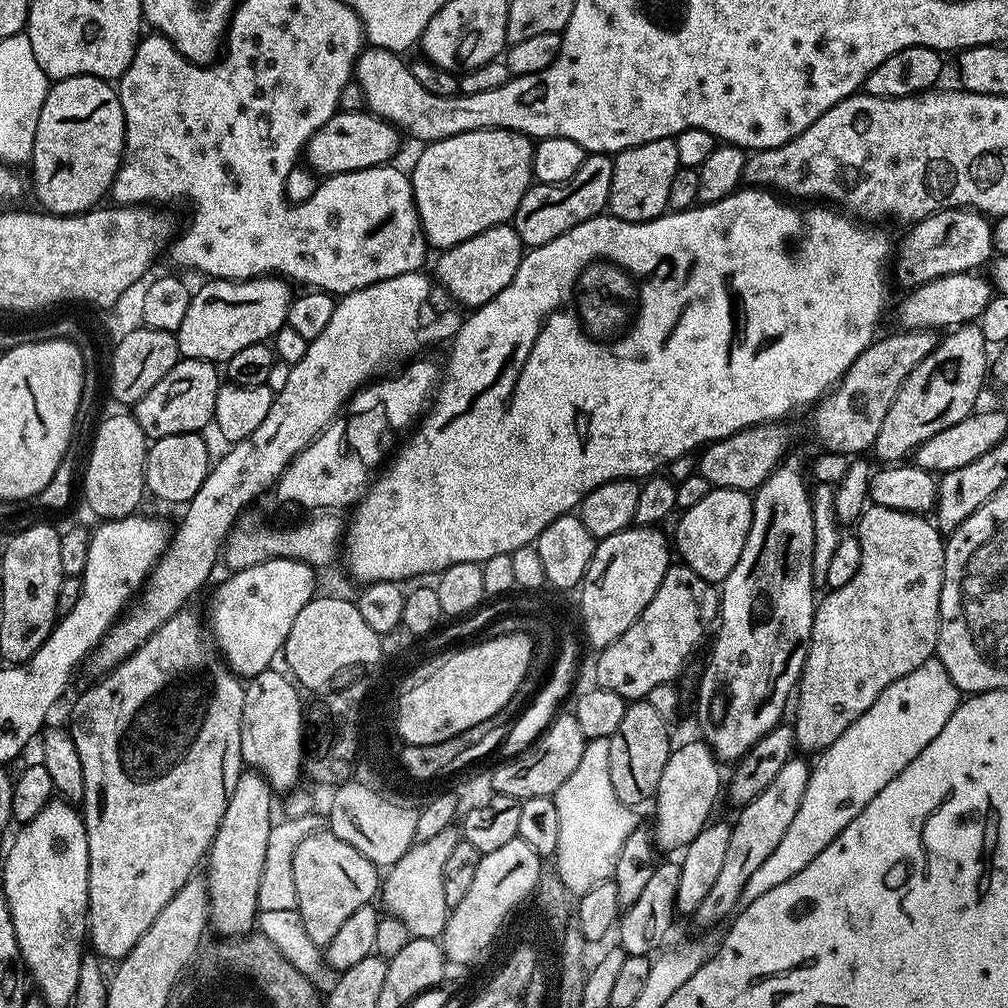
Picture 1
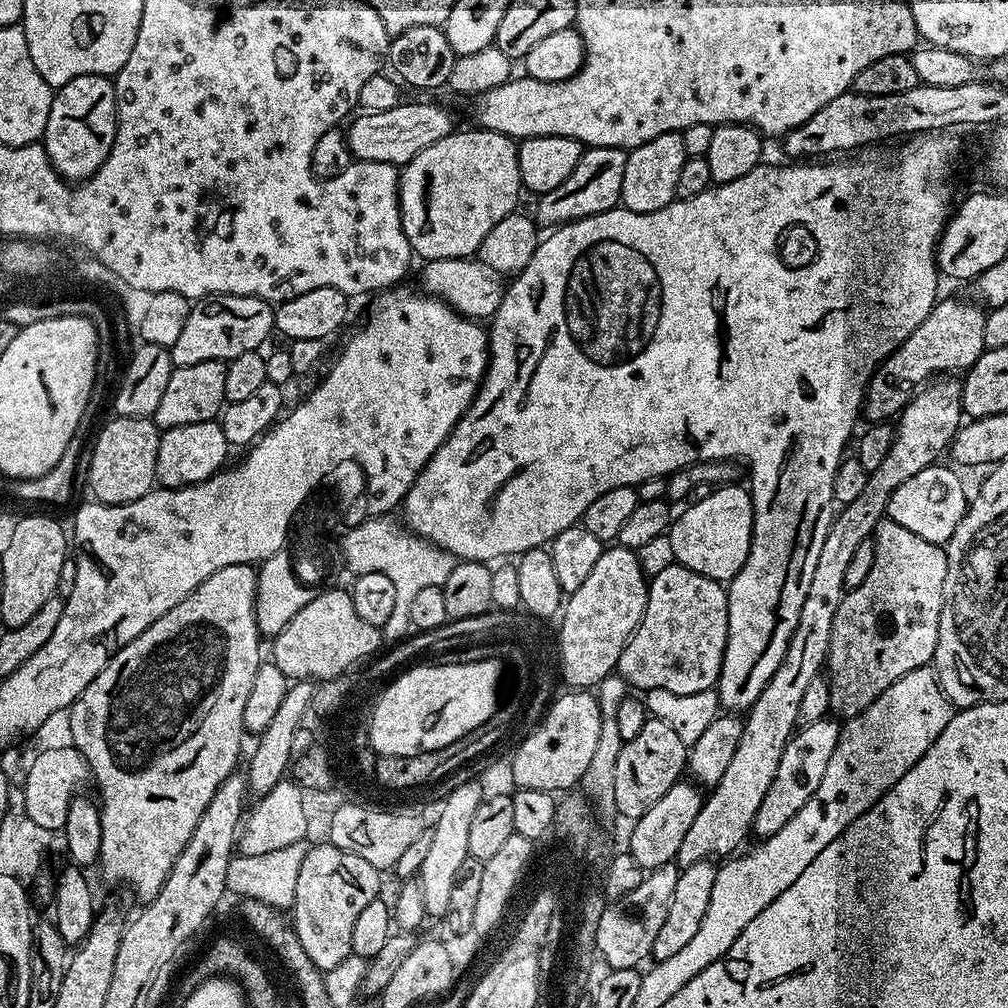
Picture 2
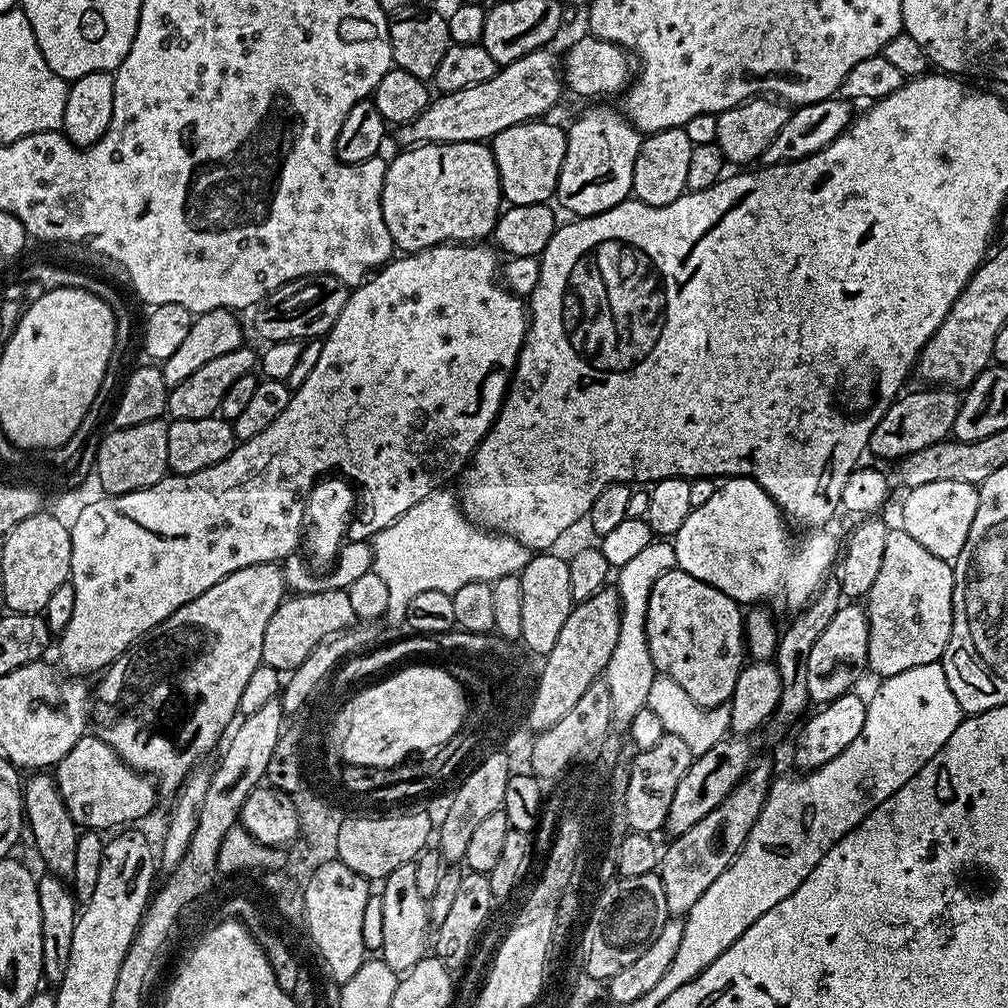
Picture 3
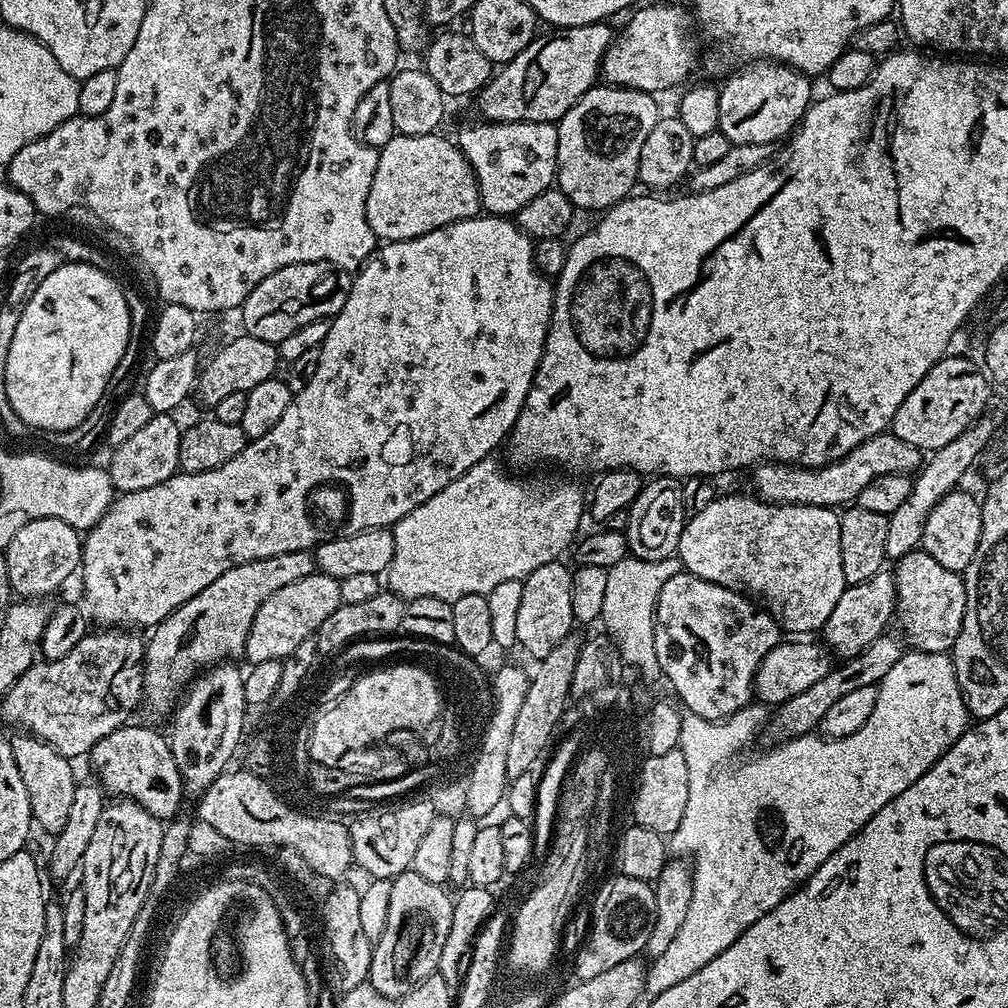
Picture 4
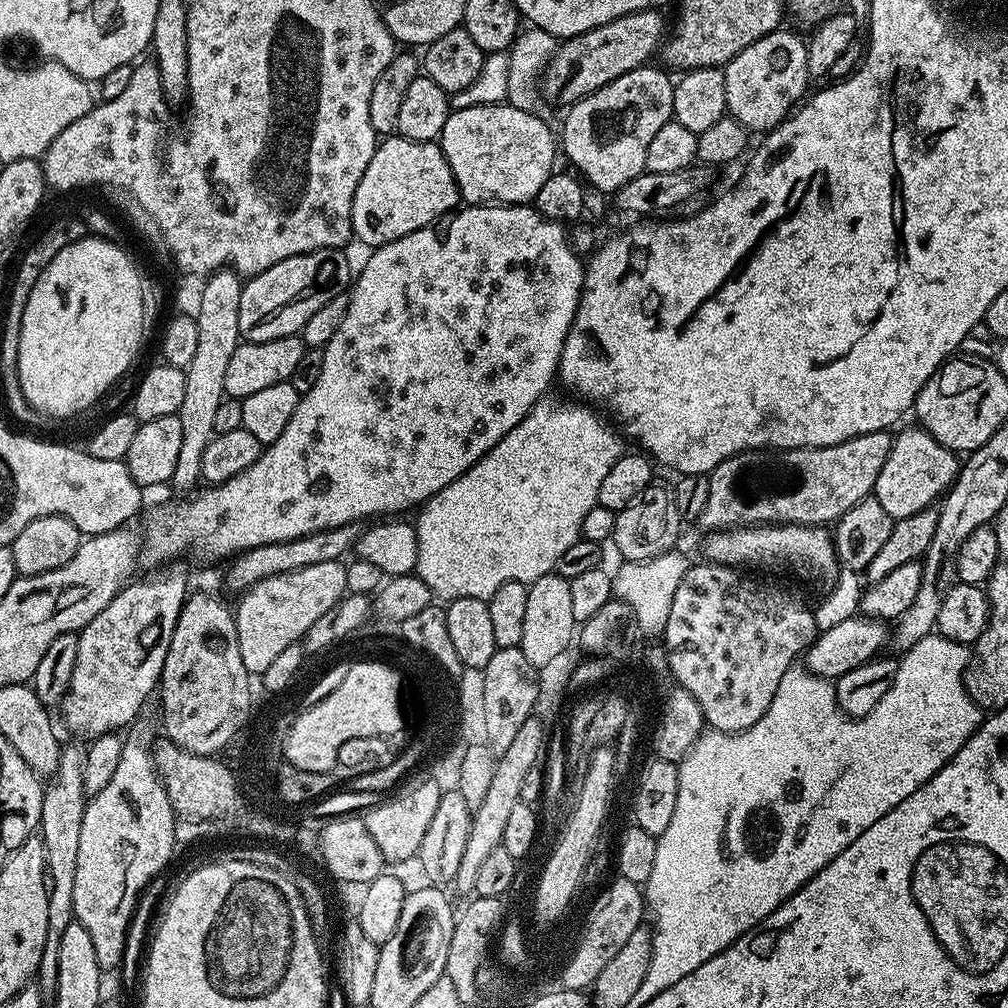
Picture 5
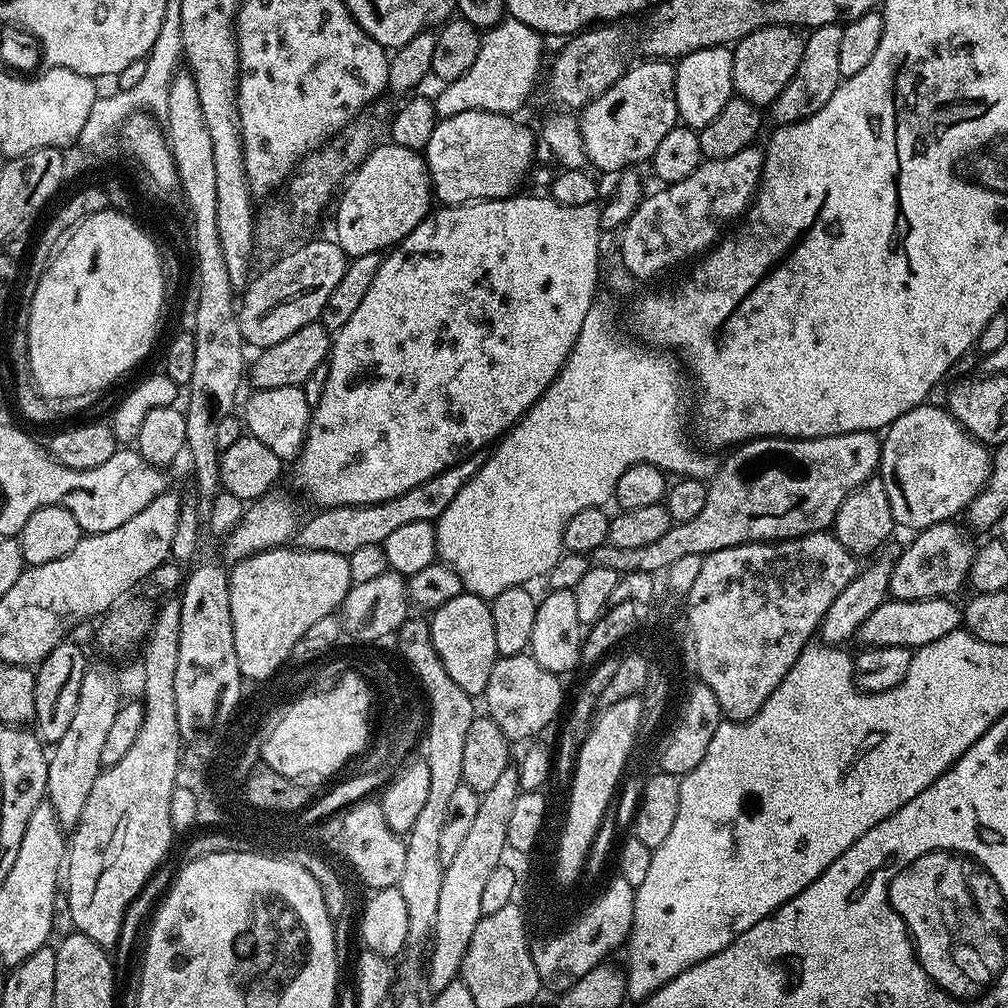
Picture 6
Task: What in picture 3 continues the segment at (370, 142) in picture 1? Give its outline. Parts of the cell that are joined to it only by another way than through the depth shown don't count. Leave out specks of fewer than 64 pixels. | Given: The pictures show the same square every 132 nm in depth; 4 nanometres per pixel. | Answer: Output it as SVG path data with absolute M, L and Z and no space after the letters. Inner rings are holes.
M551 47L539 48L514 62L503 65L494 74L494 78L490 78L490 82L482 82L482 86L470 86L466 90L437 95L418 118L414 118L408 124L399 125L400 140L404 143L401 145L453 144L471 140L488 142L510 126L536 122L547 117L544 115L559 102L560 92L562 93L562 64L552 51Z

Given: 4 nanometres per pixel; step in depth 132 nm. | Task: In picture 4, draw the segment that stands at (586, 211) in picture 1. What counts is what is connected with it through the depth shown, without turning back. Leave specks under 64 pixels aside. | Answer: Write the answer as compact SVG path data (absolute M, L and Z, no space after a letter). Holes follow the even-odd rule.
M594 86L556 124L558 154L554 184L570 198L573 209L610 209L635 189L632 187L637 187L642 142L646 142L650 130L662 119L656 100L651 92Z

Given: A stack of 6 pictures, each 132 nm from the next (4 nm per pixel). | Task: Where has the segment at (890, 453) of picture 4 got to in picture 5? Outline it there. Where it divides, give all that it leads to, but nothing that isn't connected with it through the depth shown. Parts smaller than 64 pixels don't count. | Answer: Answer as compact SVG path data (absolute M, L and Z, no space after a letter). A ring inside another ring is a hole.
M891 431L871 432L870 434L862 434L858 438L850 438L841 444L834 446L826 446L825 448L786 448L773 454L768 450L753 450L751 452L739 452L737 456L726 458L726 462L722 462L708 476L708 497L706 498L706 506L702 506L702 514L698 521L699 527L712 528L708 530L727 530L729 528L742 528L745 526L763 526L765 524L810 524L813 526L828 526L839 520L842 514L846 514L846 510L850 510L850 506L854 506L859 500L865 500L876 487L876 479L880 473L880 468L886 462L886 458L890 454L890 446L892 445L894 436Z

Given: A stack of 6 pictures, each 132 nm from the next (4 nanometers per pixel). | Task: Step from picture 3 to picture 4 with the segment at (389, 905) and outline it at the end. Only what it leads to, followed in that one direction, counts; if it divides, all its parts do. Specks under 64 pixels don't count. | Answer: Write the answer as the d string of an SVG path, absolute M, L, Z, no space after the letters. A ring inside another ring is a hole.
M411 870L392 880L386 930L382 930L382 938L374 941L367 978L367 983L386 998L399 1002L418 982L436 972L452 917L453 897L444 891L441 885L426 882L422 874Z

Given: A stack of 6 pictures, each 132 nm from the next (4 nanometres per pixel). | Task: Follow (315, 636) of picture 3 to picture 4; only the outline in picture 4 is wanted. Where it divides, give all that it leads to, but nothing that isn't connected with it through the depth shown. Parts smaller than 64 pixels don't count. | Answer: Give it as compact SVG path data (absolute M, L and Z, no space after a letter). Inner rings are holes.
M319 570L306 578L298 578L298 582L282 586L282 590L274 590L274 594L258 606L258 614L254 614L250 634L244 643L243 659L248 660L249 665L285 660L302 642L315 637L322 622L326 622L326 618L330 618L340 604L340 582Z

